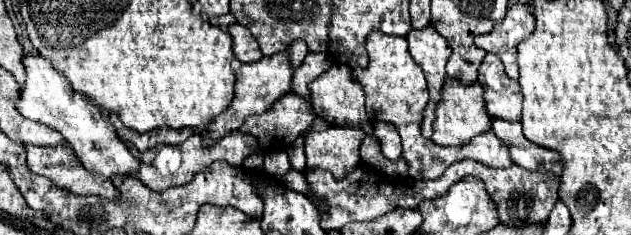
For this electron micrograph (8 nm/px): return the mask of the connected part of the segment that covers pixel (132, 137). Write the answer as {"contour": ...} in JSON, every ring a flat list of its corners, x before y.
{"contour":[[114,113,110,115,110,123,118,129,118,135,120,135,124,141,128,141,128,143,132,143,132,145,136,145,136,143,138,143,140,133,138,133,138,131,134,131,134,129,126,129,126,127,118,121,118,117,116,117]]}

